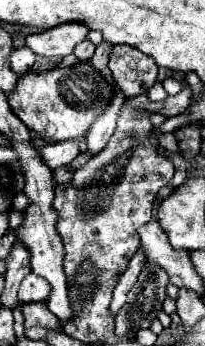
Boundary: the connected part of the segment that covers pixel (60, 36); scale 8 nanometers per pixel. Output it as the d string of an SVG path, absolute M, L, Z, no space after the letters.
M61 23L53 29L33 33L27 37L27 47L37 53L45 55L49 59L53 57L67 57L73 53L73 49L87 37L89 27L85 23Z

